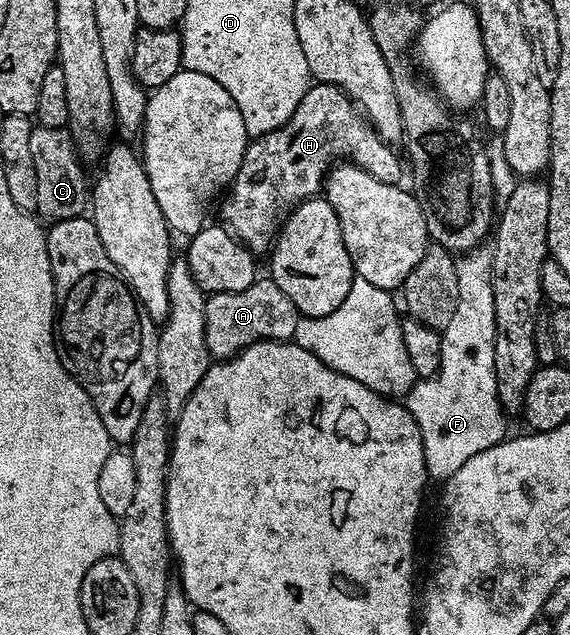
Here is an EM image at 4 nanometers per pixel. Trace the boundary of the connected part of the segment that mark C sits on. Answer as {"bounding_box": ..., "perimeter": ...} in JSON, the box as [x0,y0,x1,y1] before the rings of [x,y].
{"bounding_box":[29,127,89,221],"perimeter":[[[32,127],[29,147],[33,154],[33,170],[37,170],[37,206],[35,212],[44,221],[68,220],[84,215],[89,208],[89,180],[83,173],[79,149],[67,128]]]}

